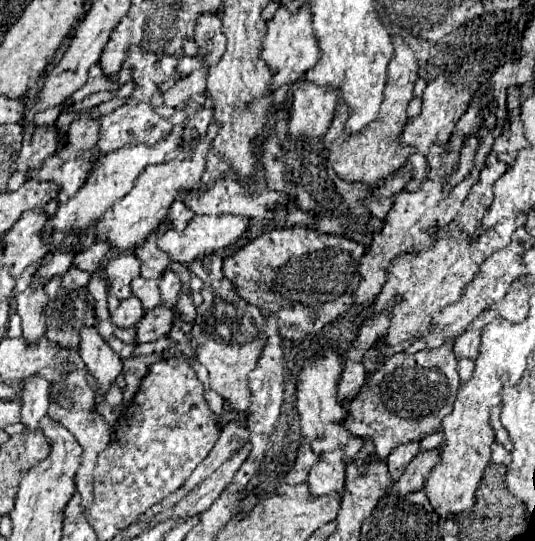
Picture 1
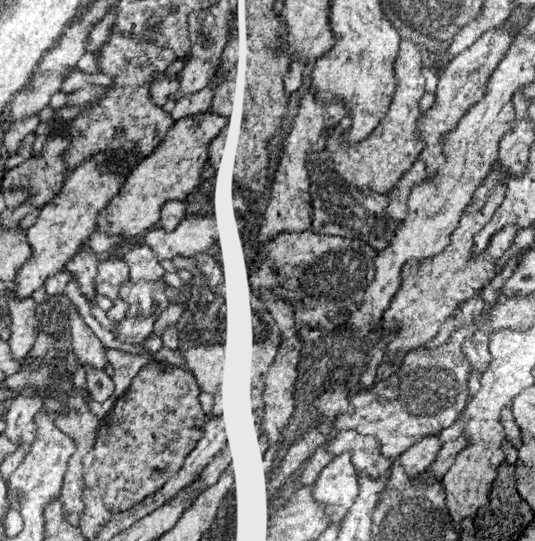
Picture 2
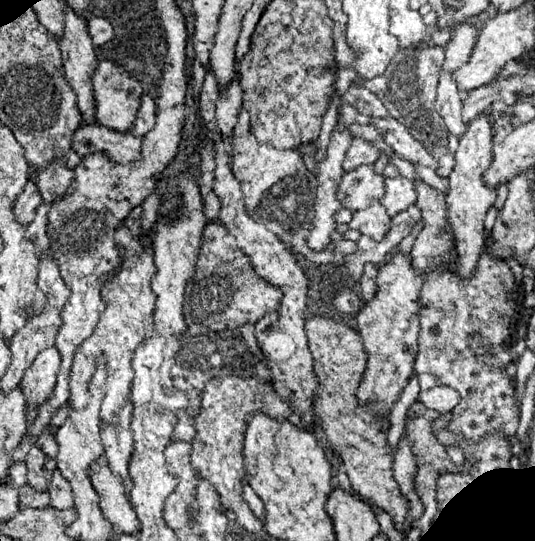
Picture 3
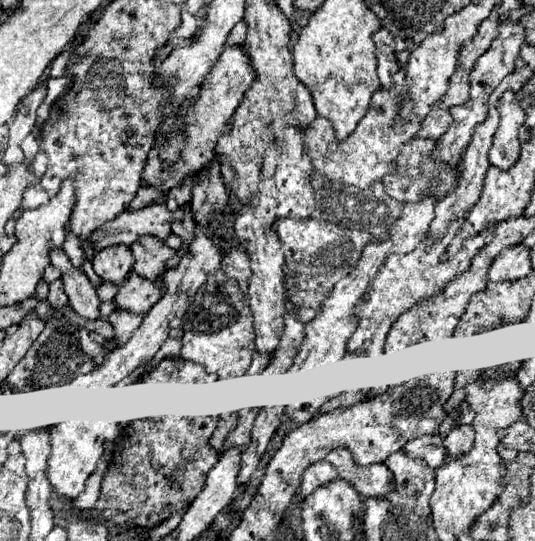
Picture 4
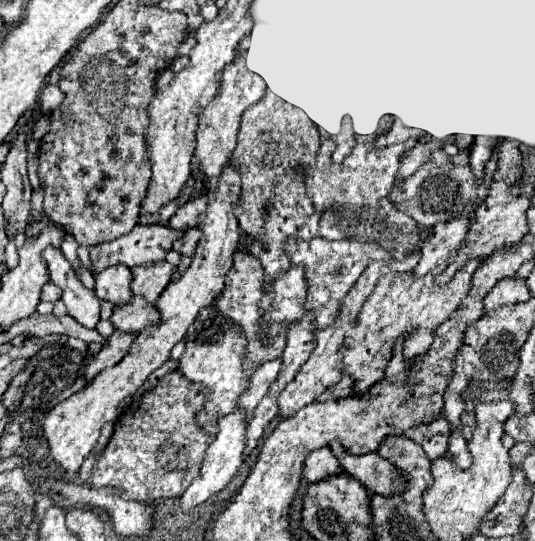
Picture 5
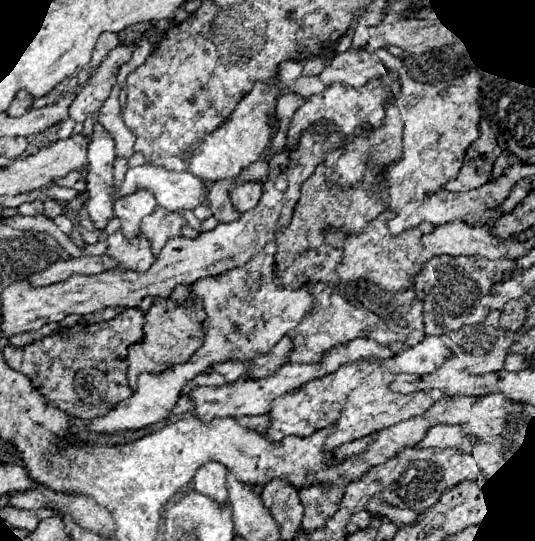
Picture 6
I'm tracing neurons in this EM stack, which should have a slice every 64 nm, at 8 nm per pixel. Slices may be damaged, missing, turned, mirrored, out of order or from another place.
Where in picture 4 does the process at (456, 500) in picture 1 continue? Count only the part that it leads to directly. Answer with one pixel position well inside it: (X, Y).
(468, 485)

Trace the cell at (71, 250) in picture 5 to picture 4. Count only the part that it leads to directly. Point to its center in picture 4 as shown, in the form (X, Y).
(72, 248)

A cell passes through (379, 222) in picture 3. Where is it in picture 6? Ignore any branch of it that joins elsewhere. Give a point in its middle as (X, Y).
(162, 226)

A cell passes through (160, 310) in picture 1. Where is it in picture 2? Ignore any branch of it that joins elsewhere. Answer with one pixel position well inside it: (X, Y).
(131, 331)

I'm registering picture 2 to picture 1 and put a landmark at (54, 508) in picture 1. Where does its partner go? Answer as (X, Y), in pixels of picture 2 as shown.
(39, 508)

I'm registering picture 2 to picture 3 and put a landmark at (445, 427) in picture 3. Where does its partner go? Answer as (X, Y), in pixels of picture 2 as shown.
(178, 51)

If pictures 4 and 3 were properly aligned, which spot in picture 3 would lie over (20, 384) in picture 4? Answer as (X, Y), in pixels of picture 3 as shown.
(429, 45)

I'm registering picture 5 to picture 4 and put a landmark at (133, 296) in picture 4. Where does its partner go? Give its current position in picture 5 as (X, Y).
(135, 312)

